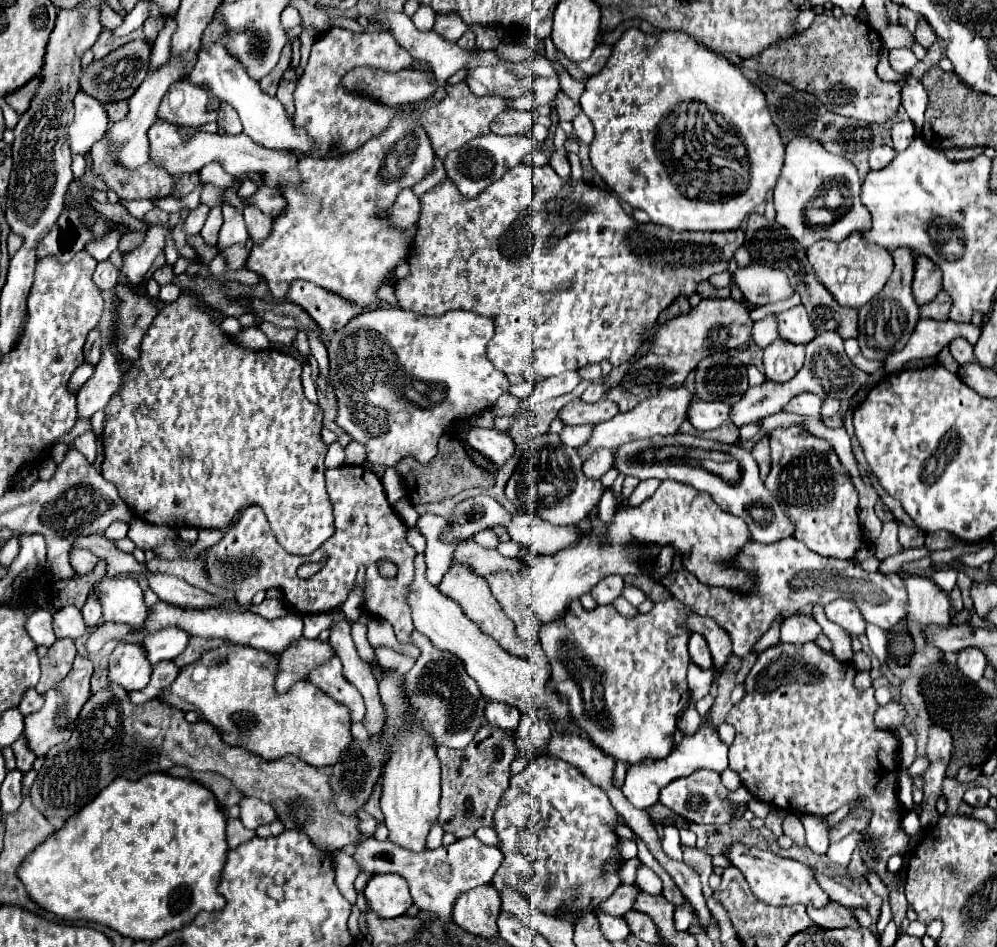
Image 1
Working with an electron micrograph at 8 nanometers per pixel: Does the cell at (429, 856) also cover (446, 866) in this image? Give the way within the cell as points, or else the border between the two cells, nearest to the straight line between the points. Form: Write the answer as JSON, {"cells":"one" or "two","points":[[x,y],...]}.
{"cells":"one","points":[[433,869]]}

